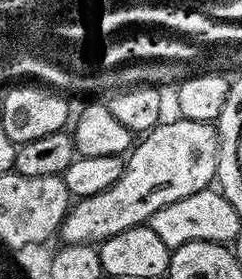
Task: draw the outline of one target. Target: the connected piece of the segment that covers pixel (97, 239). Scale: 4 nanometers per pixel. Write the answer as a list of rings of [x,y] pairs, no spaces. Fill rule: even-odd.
[[[176,117],[173,123],[167,123],[167,121],[157,123],[141,139],[144,140],[141,143],[139,140],[131,148],[124,165],[124,172],[118,177],[118,181],[114,181],[114,185],[110,185],[110,189],[71,204],[68,215],[58,232],[59,238],[64,238],[65,244],[99,245],[105,239],[114,237],[126,229],[147,224],[152,215],[158,213],[158,209],[168,207],[179,199],[187,199],[199,191],[207,191],[213,186],[218,165],[218,149],[220,148],[220,136],[216,133],[215,122]]]

